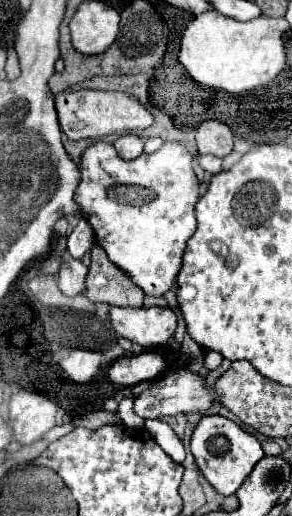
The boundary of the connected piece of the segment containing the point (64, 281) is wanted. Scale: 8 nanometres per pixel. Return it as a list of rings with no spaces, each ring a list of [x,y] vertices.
[[[68,251],[62,255],[62,265],[60,265],[60,271],[58,271],[58,287],[64,295],[68,297],[74,297],[78,293],[82,293],[86,287],[84,287],[84,279],[86,279],[86,273],[88,273],[88,267],[74,259]]]

